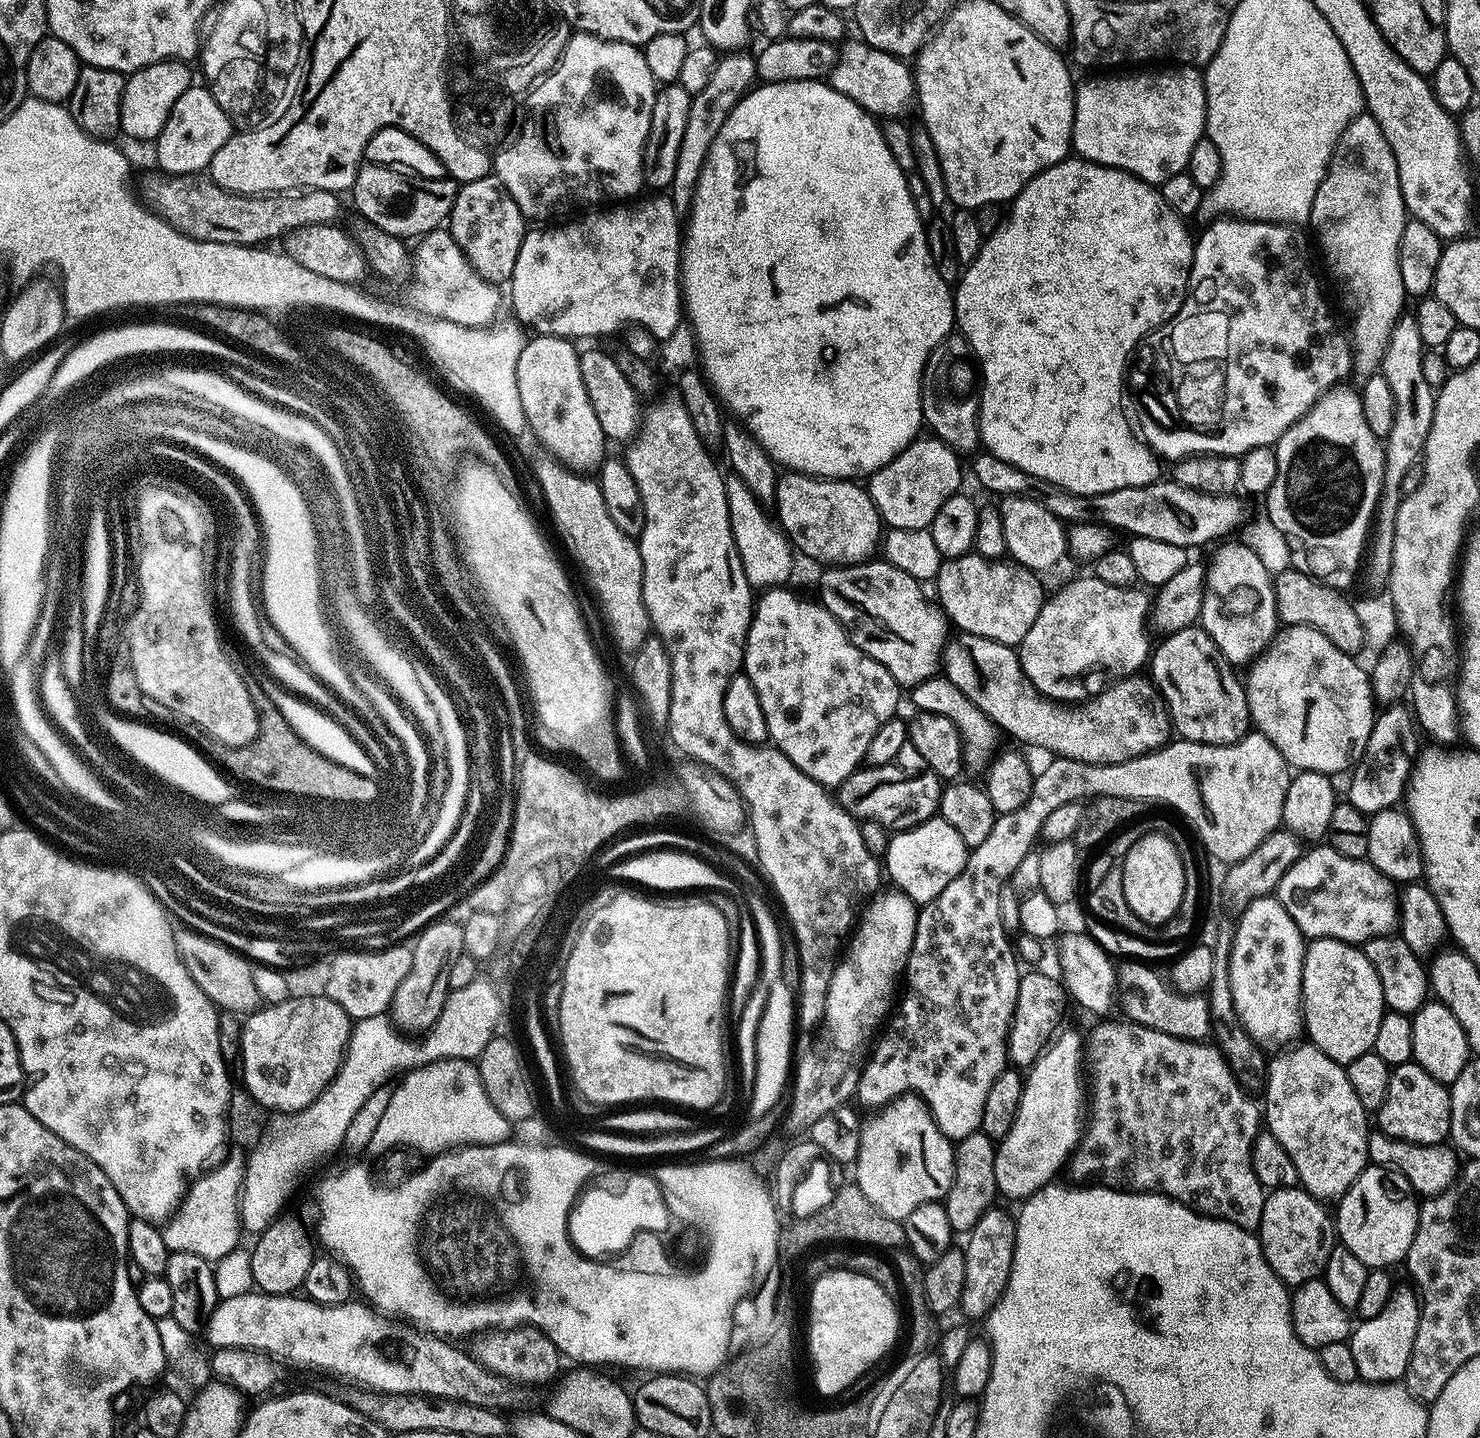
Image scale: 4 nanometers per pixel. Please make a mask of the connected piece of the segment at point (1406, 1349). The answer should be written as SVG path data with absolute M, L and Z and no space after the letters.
M1408 1288L1401 1292L1400 1289L1393 1291L1386 1306L1382 1306L1382 1314L1363 1321L1351 1333L1354 1363L1358 1366L1361 1380L1370 1384L1387 1384L1399 1381L1408 1371L1408 1359L1414 1350L1414 1334L1418 1334L1420 1321L1420 1300L1413 1289L1412 1292Z

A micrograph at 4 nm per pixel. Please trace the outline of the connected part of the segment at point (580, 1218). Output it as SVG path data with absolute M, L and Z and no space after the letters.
M597 1158L592 1163L592 1171L588 1172L580 1188L573 1193L572 1206L576 1210L566 1211L564 1224L569 1248L576 1252L578 1258L594 1264L606 1264L616 1256L616 1243L620 1243L620 1246L628 1245L636 1235L643 1232L663 1234L670 1224L670 1210L655 1175L643 1176L640 1172L631 1172L628 1168L619 1168L606 1161Z

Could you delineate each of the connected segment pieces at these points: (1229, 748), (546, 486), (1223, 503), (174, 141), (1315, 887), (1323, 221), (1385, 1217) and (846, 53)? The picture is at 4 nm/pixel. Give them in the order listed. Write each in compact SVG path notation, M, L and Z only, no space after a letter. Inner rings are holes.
M1255 730L1249 731L1236 744L1199 744L1193 740L1176 738L1154 752L1147 752L1145 756L1121 764L1087 764L1065 756L1049 760L1052 761L1041 772L1039 769L1033 775L1028 801L1018 810L997 815L994 830L990 830L982 846L969 851L966 866L958 878L954 878L954 882L950 882L950 886L946 886L938 898L919 909L906 969L906 984L908 980L908 988L912 993L905 998L900 1008L904 1015L904 1025L901 1028L883 1029L864 1069L860 1071L855 1099L861 1100L868 1110L883 1105L889 1098L905 1090L913 1090L928 1105L938 1130L942 1130L947 1140L958 1142L980 1131L986 1096L1010 1064L1008 1032L1012 1029L1012 1015L1016 1012L1022 975L1018 957L1009 937L1004 933L1002 918L998 914L999 891L1012 878L1008 876L1019 870L1032 843L1037 843L1042 822L1050 818L1058 806L1084 802L1097 796L1134 798L1145 802L1157 800L1160 804L1169 804L1196 827L1205 850L1214 859L1225 860L1228 866L1246 858L1250 850L1254 850L1270 833L1281 827L1284 819L1290 765L1284 761L1280 751Z
M541 455L540 465L535 465L536 480L544 491L544 503L547 515L552 515L568 552L576 556L578 563L584 567L596 596L600 599L600 608L604 611L604 620L608 623L608 632L612 640L627 654L635 654L643 647L645 640L650 636L650 621L648 611L644 605L644 571L642 570L642 558L640 557L639 543L633 537L622 534L618 530L614 518L606 514L606 502L602 502L599 483L595 479L584 474L575 474L571 468L565 468L559 460L551 456Z
M1161 478L1155 484L1130 486L1106 494L1091 497L1092 512L1099 523L1113 529L1128 532L1129 537L1158 538L1158 542L1170 542L1195 550L1199 544L1211 545L1227 532L1232 532L1244 520L1244 504L1236 494L1211 496L1198 490L1190 490L1172 478Z
M204 86L187 88L174 102L170 110L170 118L166 118L166 126L162 126L162 134L154 141L156 160L163 171L168 174L187 175L198 174L202 168L211 165L214 154L222 150L228 137L233 135L234 129L228 120L222 106L213 98L212 93Z
M1329 846L1309 848L1312 849L1309 852L1307 849L1289 866L1288 873L1274 893L1282 906L1286 906L1290 918L1294 918L1305 937L1344 940L1347 944L1363 946L1367 940L1373 940L1376 936L1391 936L1397 931L1401 897L1398 895L1397 885L1390 877L1380 873L1367 859L1344 857Z
M1363 112L1352 120L1340 136L1326 174L1318 186L1318 194L1314 194L1310 217L1316 244L1324 255L1324 264L1328 267L1333 282L1344 295L1344 308L1352 319L1350 355L1355 371L1364 372L1363 374L1375 373L1381 367L1391 332L1405 311L1406 293L1402 286L1402 274L1398 270L1398 246L1402 242L1405 223L1406 209L1400 189L1398 166L1390 142L1386 142L1381 127L1371 113Z
M1369 1166L1358 1174L1358 1178L1346 1190L1346 1194L1341 1196L1335 1205L1336 1216L1334 1212L1334 1232L1340 1235L1339 1243L1354 1258L1358 1258L1368 1269L1386 1268L1391 1269L1392 1264L1396 1264L1407 1257L1412 1241L1414 1240L1415 1229L1418 1226L1420 1217L1420 1204L1418 1197L1413 1192L1410 1182L1400 1172L1391 1166Z
M849 39L839 45L835 64L830 73L830 83L838 94L846 94L858 106L877 118L896 118L901 115L904 103L914 92L914 72L903 59L891 56L865 44L863 39ZM849 43L849 44L848 44Z

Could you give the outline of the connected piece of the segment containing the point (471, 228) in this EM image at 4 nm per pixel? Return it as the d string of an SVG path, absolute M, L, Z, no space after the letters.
M489 174L459 185L446 228L470 266L487 284L501 286L511 281L518 250L522 250L526 221L497 176Z

